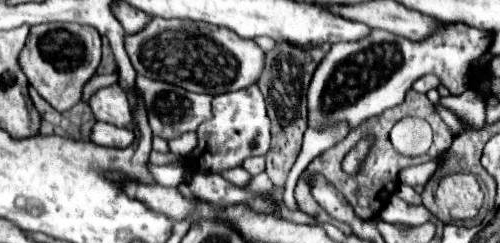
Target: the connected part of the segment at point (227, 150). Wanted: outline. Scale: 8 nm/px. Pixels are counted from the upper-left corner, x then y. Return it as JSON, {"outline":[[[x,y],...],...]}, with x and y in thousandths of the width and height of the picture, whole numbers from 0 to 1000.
{"outline":[[[516,354],[428,395],[424,486],[396,519],[392,560],[396,593],[368,667],[396,716],[444,716],[448,700],[484,683],[500,642],[528,642],[540,609],[540,494]]]}

